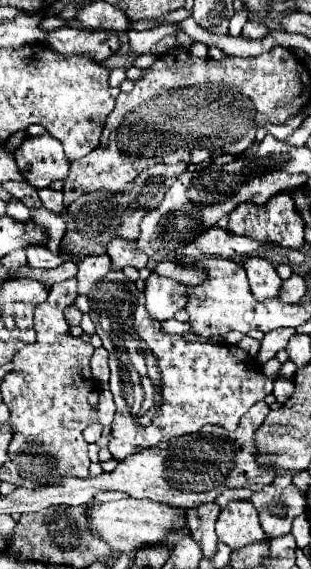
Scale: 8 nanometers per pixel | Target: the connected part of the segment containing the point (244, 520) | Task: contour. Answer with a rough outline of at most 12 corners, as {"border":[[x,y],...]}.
{"border":[[230,501],[216,535],[230,549],[264,539],[252,501]]}

